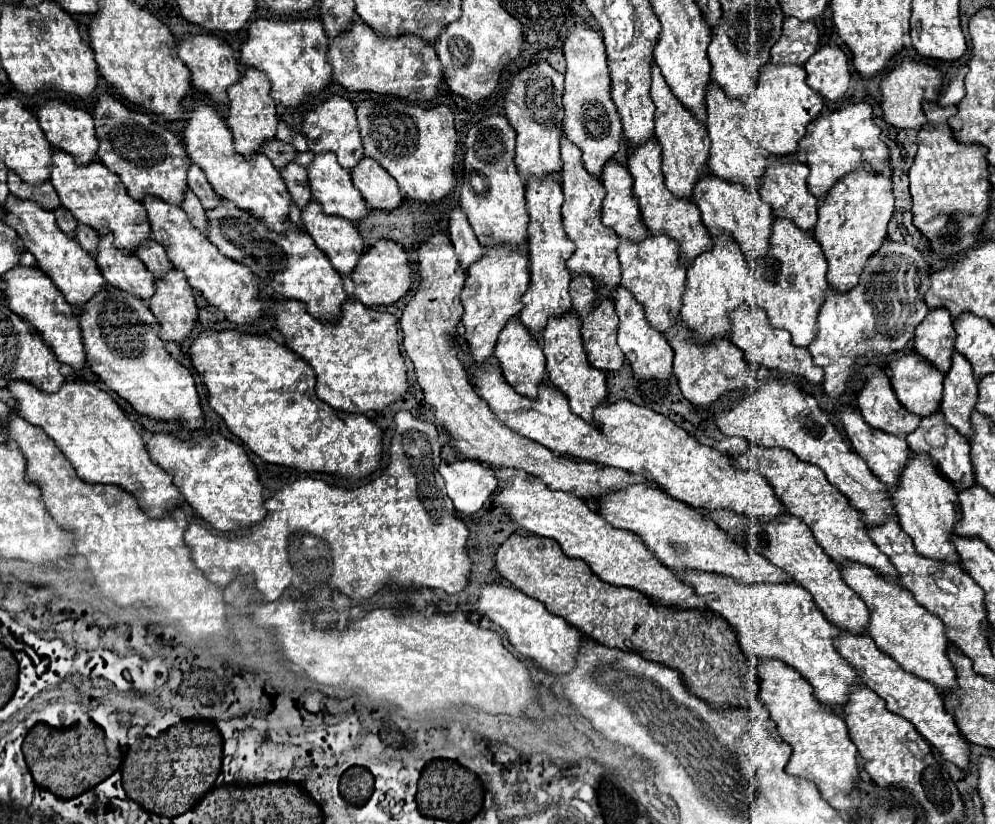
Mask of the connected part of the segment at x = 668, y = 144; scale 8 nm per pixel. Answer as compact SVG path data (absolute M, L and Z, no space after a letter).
M653 63L653 85L651 85L651 97L655 101L655 137L663 147L663 173L665 173L665 185L667 189L681 199L691 199L693 197L693 189L697 185L697 181L701 179L701 175L705 171L709 171L707 167L707 159L709 159L709 135L705 131L705 125L699 123L683 105L681 101L671 93L671 89L667 87L659 67Z

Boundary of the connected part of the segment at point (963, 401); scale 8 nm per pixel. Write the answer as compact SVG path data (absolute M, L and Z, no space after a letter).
M955 353L951 371L945 375L941 411L945 421L967 439L973 437L971 413L977 405L977 395L977 379L973 375L971 363L963 355Z

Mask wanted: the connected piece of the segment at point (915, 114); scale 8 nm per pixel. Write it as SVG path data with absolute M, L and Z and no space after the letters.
M913 59L899 61L899 65L893 71L889 71L887 77L881 83L881 93L883 93L883 103L881 103L881 107L883 107L883 119L887 123L891 123L893 127L919 131L927 123L925 113L923 113L923 101L937 103L939 97L941 97L941 85L943 85L941 73L935 67L923 65L923 63L913 61Z

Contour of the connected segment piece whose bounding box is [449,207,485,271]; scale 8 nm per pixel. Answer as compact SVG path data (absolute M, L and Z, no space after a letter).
M455 207L451 213L449 239L455 247L463 271L467 271L475 261L479 261L485 255L485 249L479 245L477 237L473 235L473 229L469 229L469 221L465 219L465 213L459 207Z

